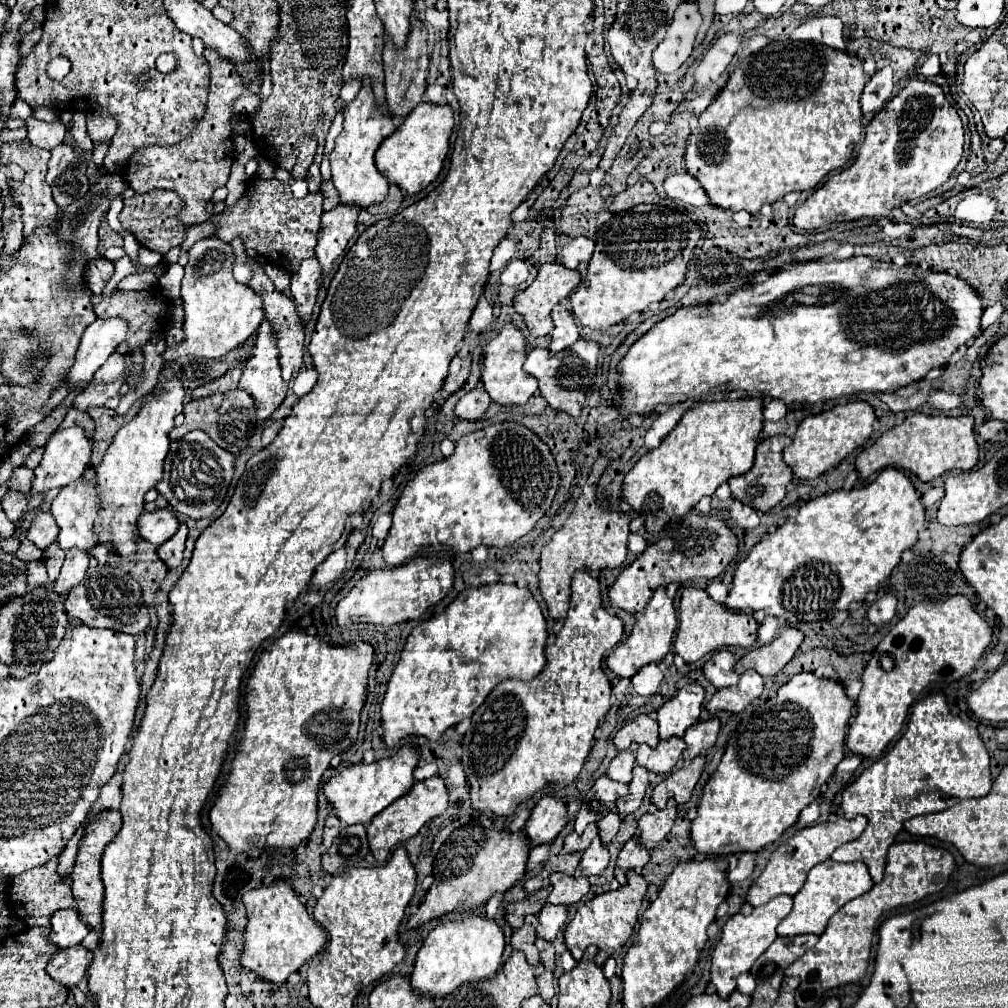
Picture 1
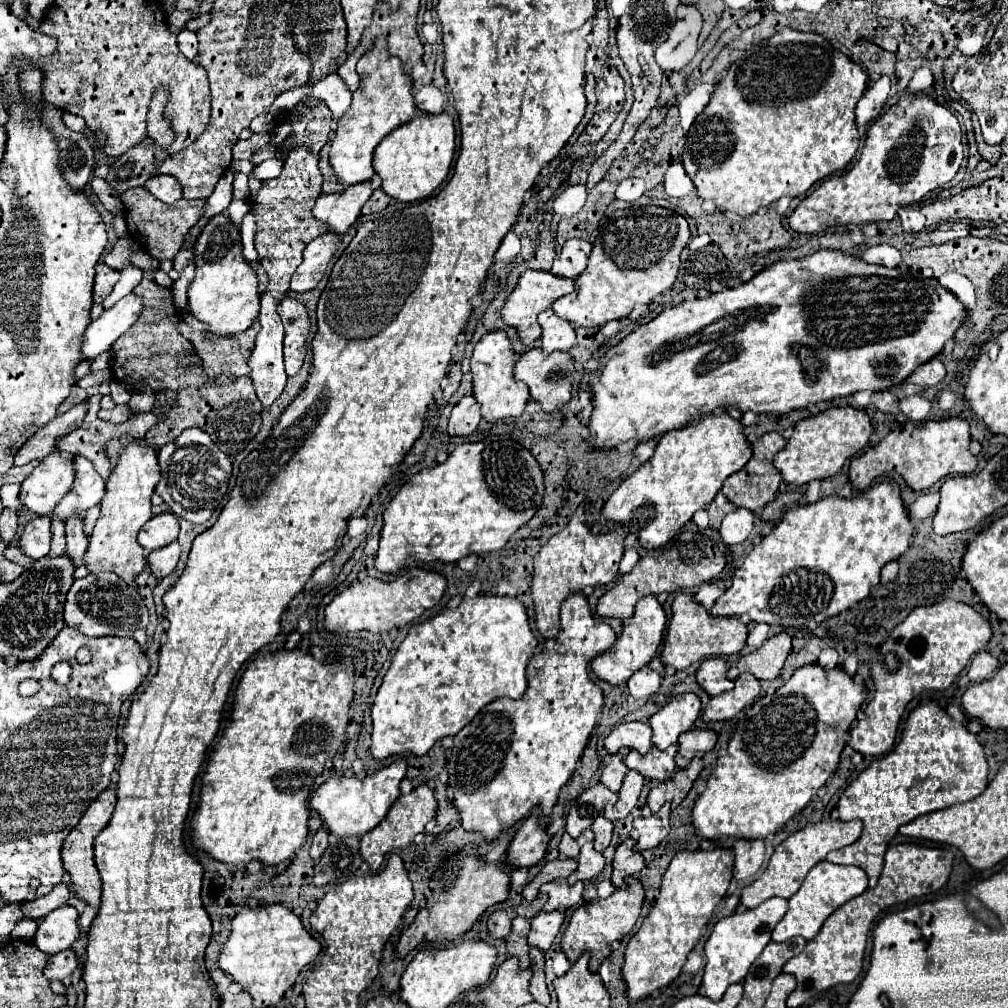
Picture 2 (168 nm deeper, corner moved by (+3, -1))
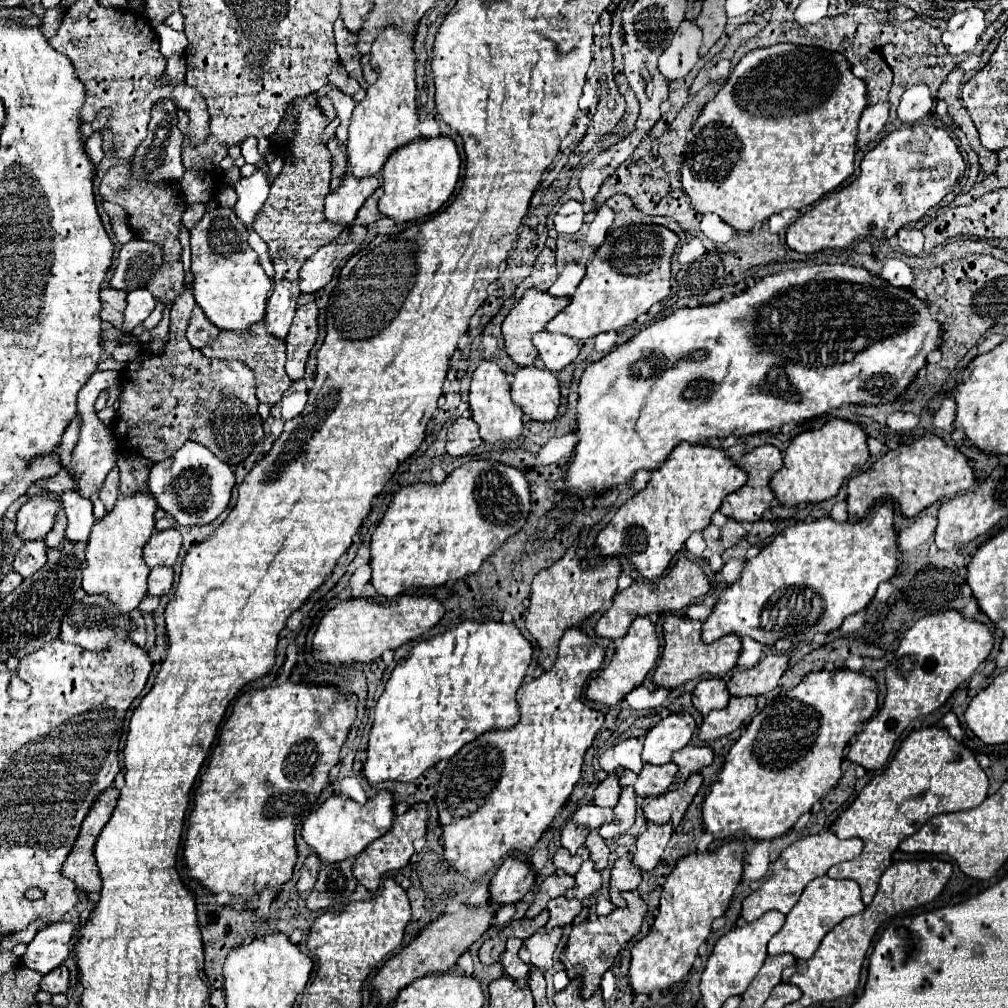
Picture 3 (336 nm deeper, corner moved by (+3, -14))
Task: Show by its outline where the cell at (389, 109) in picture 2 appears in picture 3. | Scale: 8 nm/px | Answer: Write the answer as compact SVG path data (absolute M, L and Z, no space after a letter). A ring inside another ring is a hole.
M390 25L378 35L378 39L372 45L370 63L380 67L378 81L366 89L366 97L356 105L356 109L352 113L352 123L350 123L350 129L348 129L348 167L350 167L352 175L356 175L356 177L368 177L368 175L380 173L392 151L396 151L396 149L404 147L406 143L412 143L412 141L416 141L420 137L416 83L414 83L414 61L416 61L416 55L414 55L412 43L414 43L412 35L402 33L398 27Z

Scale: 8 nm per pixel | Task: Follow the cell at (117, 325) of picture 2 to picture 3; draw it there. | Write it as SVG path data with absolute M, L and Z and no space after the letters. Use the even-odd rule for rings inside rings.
M136 289L128 293L128 307L124 313L124 327L120 327L122 333L132 333L132 329L142 323L156 307L156 299L148 289Z

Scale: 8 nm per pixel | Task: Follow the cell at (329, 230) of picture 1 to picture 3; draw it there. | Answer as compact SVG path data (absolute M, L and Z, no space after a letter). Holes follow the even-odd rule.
M350 171L344 173L340 187L330 191L326 197L326 219L330 219L332 223L352 225L358 209L378 187L380 187L378 175L358 179Z

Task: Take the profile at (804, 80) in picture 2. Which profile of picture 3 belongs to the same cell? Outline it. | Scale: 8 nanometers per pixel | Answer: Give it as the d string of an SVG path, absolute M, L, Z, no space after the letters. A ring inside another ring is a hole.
M780 43L774 47L754 49L746 53L740 63L734 67L726 85L716 93L712 101L708 101L698 115L694 127L690 129L690 141L686 145L684 163L682 163L682 189L690 197L694 209L698 213L716 213L736 231L750 231L756 223L766 221L774 213L782 213L784 209L804 209L816 203L826 193L834 191L840 183L844 183L854 173L854 155L856 155L856 133L858 119L866 107L866 83L852 75L852 69L842 53L826 51L820 47L798 47L792 43Z

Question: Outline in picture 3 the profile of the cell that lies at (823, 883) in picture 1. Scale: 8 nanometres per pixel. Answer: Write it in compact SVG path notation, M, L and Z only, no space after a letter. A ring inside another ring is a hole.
M816 877L814 881L810 881L798 903L794 905L794 909L786 915L786 923L784 927L780 929L780 933L776 933L770 943L768 943L768 955L780 955L780 953L790 953L794 955L796 959L810 959L820 941L824 939L824 935L834 927L838 925L842 919L846 917L852 917L852 915L858 915L864 911L864 903L862 903L862 897L860 897L860 887L858 883L854 881L834 881L830 877Z

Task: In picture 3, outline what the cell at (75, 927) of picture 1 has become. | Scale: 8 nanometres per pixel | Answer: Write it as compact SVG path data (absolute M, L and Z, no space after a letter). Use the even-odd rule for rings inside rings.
M52 923L50 927L40 929L28 945L26 955L22 957L22 965L42 975L50 973L68 959L72 933L74 927L70 923Z

